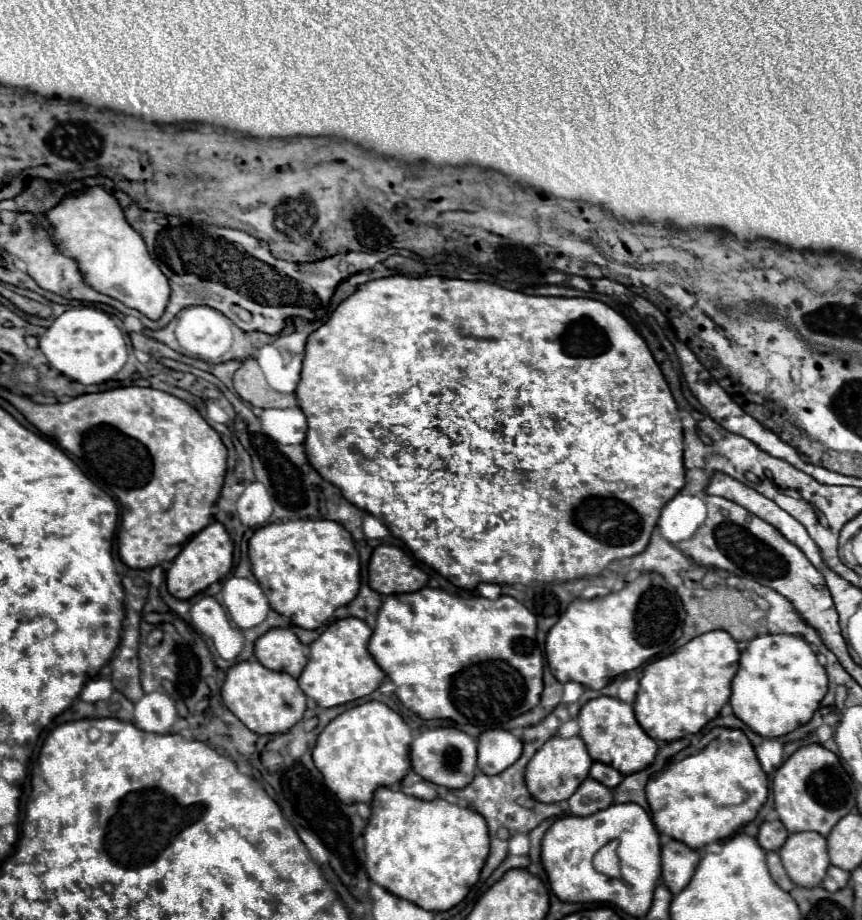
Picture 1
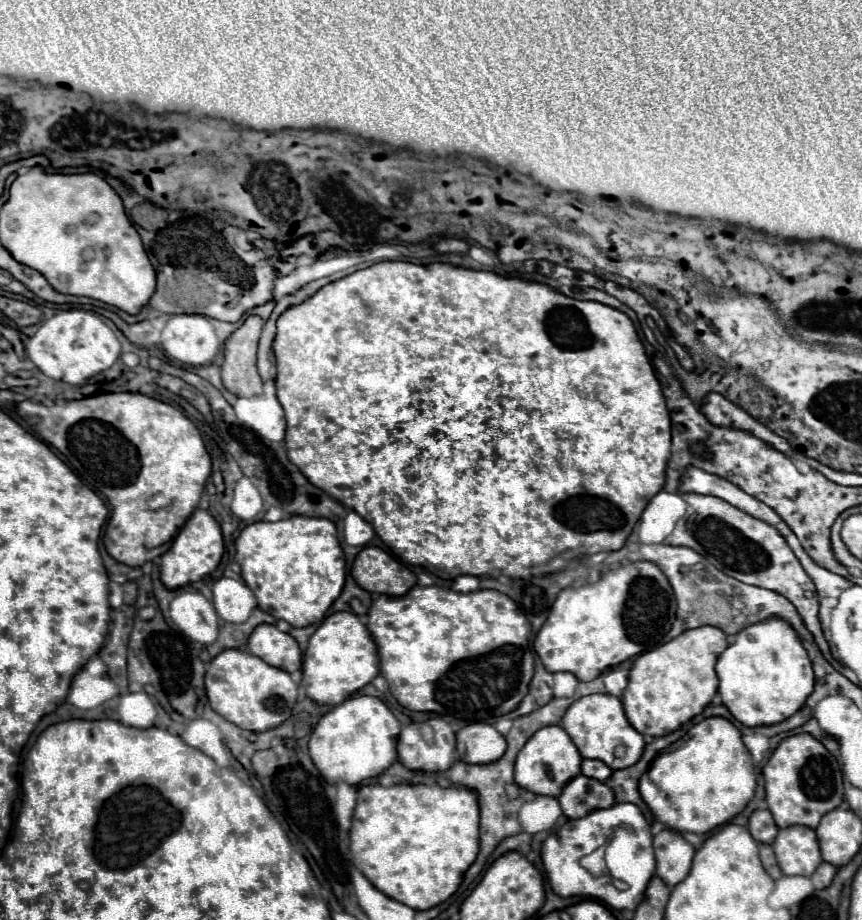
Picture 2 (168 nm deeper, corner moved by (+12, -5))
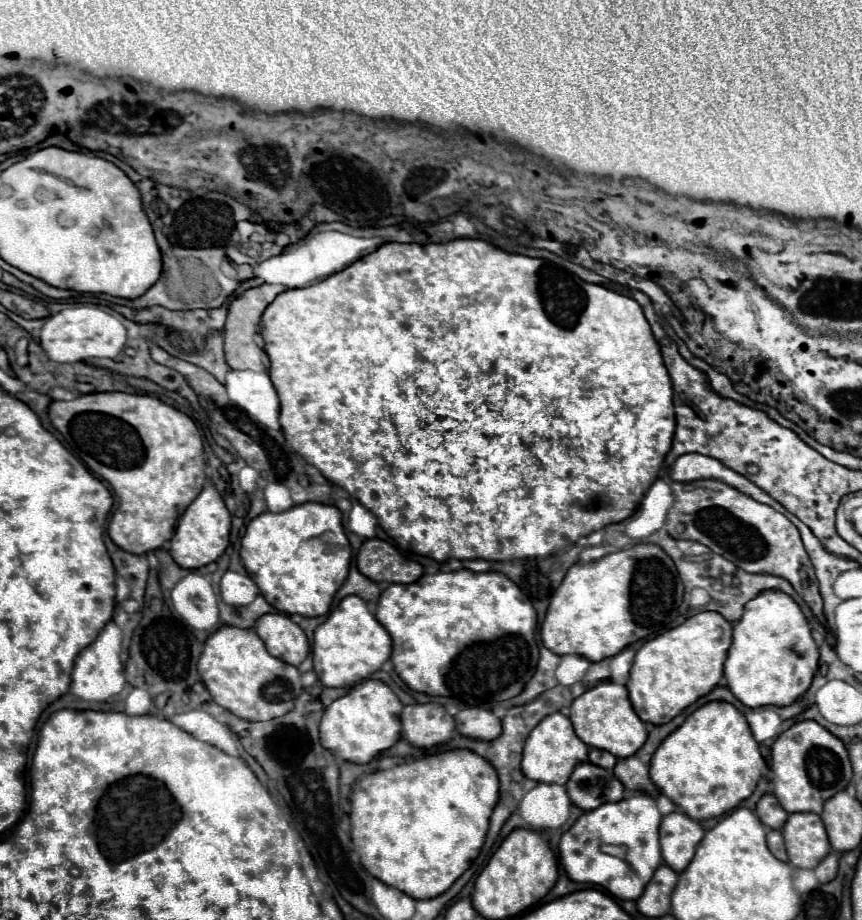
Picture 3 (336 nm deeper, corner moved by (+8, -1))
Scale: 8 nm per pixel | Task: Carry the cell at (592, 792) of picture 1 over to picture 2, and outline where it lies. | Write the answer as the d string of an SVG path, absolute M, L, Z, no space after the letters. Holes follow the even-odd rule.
M579 774L563 788L559 804L567 818L583 818L593 810L613 806L613 790L599 780Z

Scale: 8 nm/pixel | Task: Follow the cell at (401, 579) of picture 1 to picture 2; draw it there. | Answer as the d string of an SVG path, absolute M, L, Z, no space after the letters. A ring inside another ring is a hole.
M365 546L357 554L351 574L363 590L387 596L403 596L417 584L417 576L405 564L375 546Z

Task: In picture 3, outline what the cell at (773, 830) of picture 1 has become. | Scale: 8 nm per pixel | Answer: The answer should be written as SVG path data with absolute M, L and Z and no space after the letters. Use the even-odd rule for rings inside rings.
M765 794L759 802L757 802L757 808L755 808L759 820L769 826L769 828L775 828L775 830L781 830L785 820L787 820L787 812L781 808L781 804L777 802L777 798L773 794Z

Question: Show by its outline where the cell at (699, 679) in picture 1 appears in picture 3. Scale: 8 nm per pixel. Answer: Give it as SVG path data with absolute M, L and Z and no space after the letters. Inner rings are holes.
M699 612L683 624L647 640L635 654L627 682L631 704L643 722L667 724L697 698L709 694L723 676L723 662L731 646L731 622L719 612Z

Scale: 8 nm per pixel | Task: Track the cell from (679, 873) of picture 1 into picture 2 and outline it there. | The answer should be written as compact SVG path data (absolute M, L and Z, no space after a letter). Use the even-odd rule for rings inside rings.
M661 830L653 838L653 848L655 848L655 862L657 862L655 874L669 888L673 888L689 874L695 848L679 832L673 830Z

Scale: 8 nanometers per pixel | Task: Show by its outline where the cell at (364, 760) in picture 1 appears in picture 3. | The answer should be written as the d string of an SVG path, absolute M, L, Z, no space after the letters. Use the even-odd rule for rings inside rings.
M359 682L345 696L337 698L331 706L325 708L321 718L321 744L325 744L325 748L329 748L341 760L367 764L399 740L401 708L403 704L385 682Z

